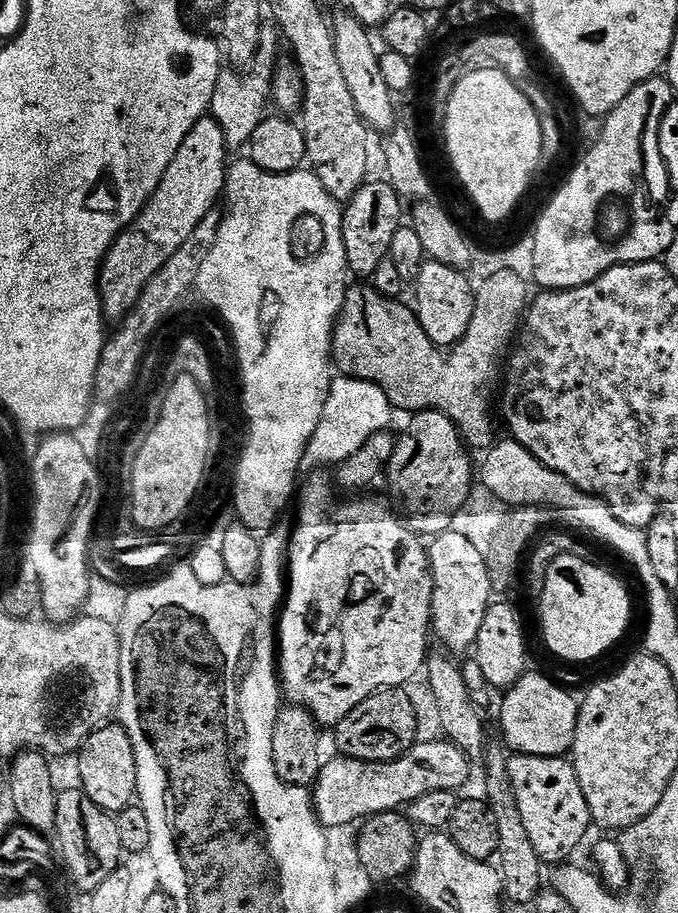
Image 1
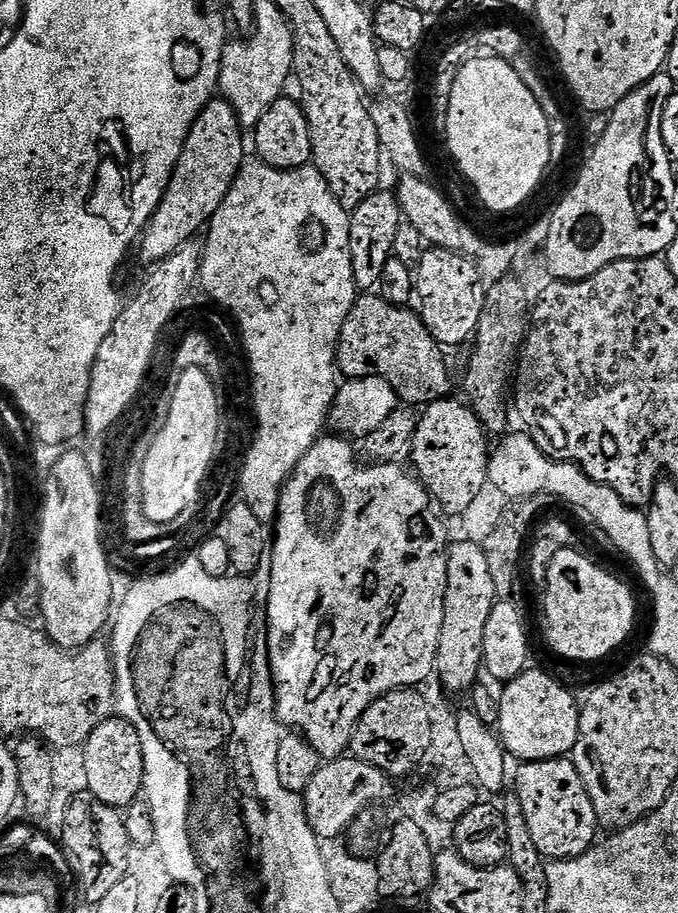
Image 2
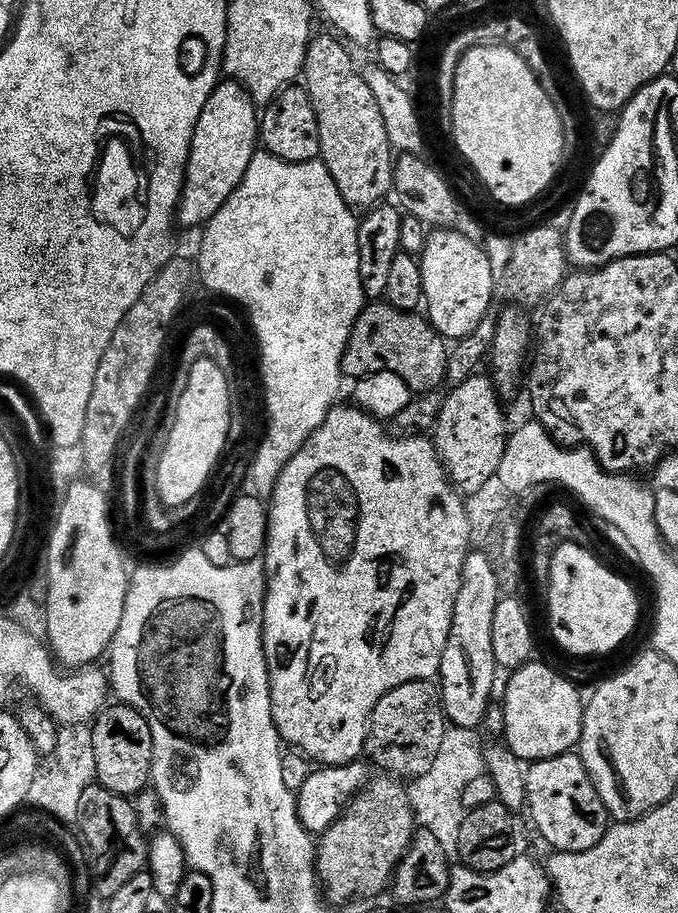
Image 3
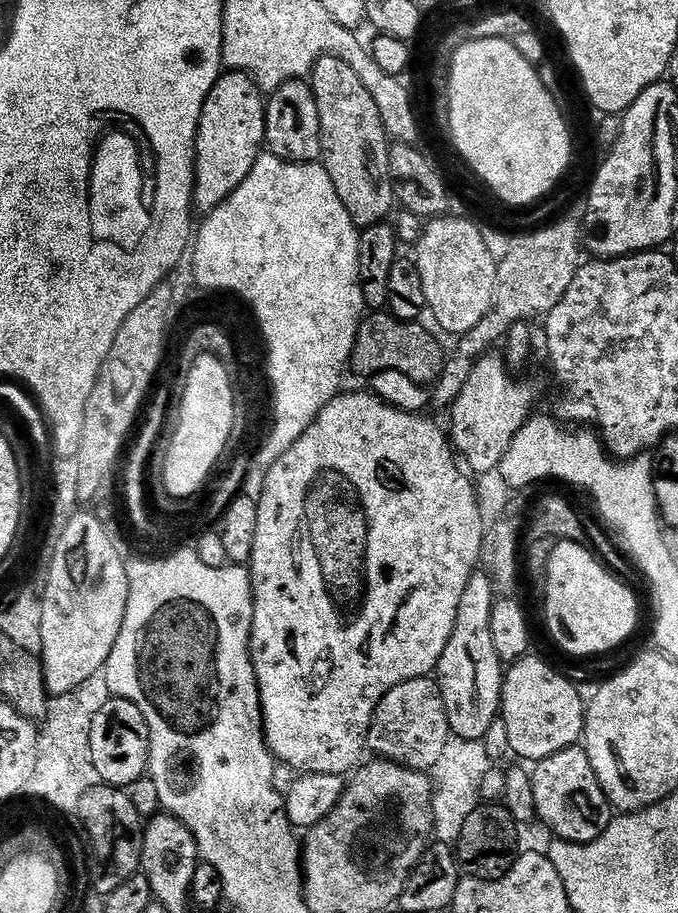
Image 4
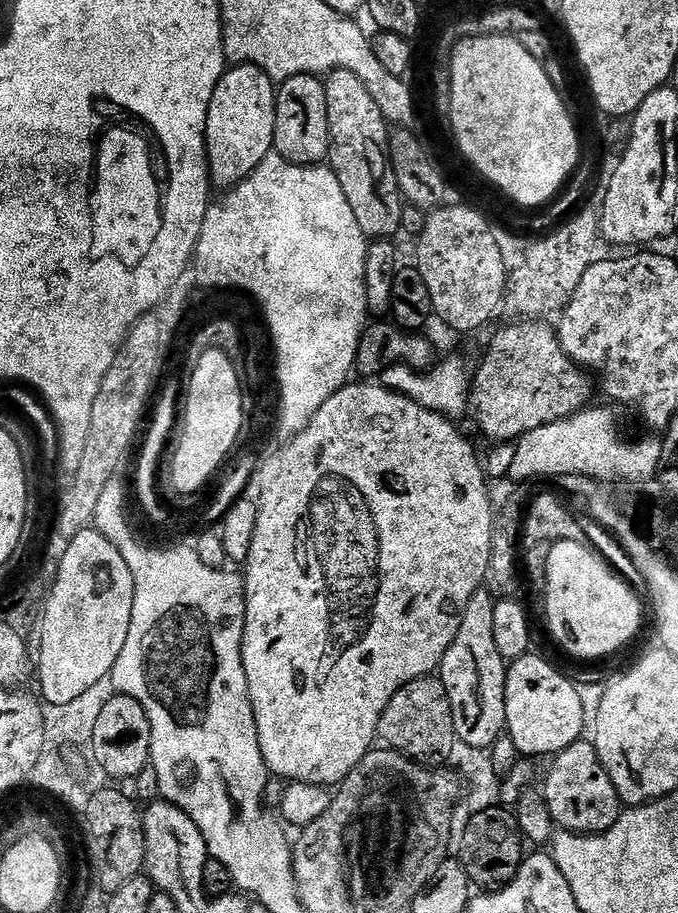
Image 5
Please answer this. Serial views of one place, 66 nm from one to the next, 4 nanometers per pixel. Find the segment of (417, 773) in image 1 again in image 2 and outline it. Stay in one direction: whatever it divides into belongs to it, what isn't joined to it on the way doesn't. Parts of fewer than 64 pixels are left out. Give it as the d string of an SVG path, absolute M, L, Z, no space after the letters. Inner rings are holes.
M351 754L321 763L318 774L310 778L310 786L302 793L304 813L310 822L310 830L322 839L338 839L363 811L376 806L392 792L393 781L380 769L357 760Z

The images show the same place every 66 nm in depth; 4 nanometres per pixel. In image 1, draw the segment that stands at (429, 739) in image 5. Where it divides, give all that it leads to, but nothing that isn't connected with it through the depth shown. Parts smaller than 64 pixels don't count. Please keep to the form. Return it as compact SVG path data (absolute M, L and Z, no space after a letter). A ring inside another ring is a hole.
M389 689L371 696L347 725L349 728L344 736L343 753L352 760L375 764L389 764L409 755L418 738L420 722L416 706L407 692L403 689Z

